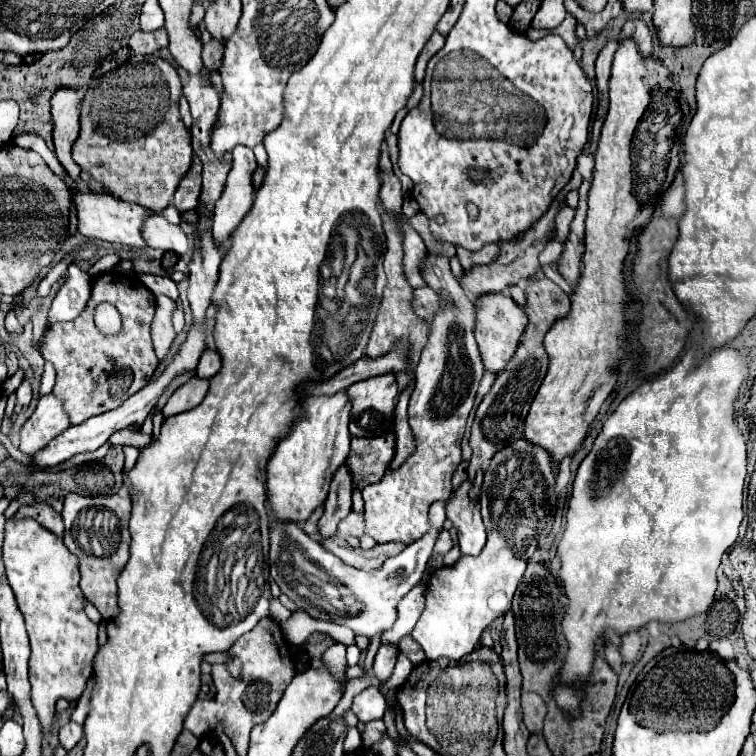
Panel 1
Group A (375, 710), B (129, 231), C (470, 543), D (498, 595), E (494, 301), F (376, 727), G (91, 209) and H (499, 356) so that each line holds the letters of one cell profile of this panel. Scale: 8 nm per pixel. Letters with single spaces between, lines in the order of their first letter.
A
B G
C
D
E H
F

